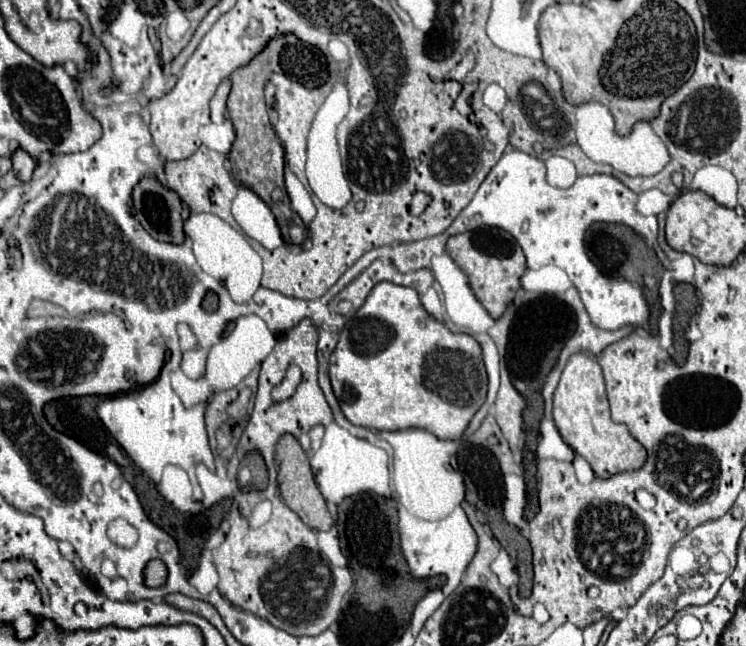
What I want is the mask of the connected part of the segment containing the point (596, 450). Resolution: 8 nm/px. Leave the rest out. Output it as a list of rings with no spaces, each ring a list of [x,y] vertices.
[[[572,354],[568,358],[554,392],[552,414],[564,442],[592,466],[598,478],[608,478],[626,470],[638,470],[646,462],[646,448],[628,432],[624,424],[614,424],[610,420],[604,376],[594,356]]]

